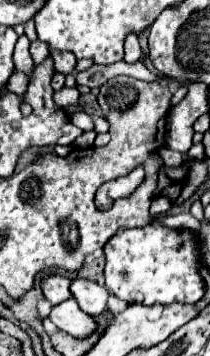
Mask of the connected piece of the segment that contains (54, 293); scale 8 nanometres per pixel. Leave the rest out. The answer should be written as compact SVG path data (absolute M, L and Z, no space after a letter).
M49 276L49 278L45 278L43 284L41 284L45 298L47 298L53 306L57 306L57 304L61 304L63 300L69 300L69 298L71 298L69 286L71 286L71 280L69 280L69 278L63 278L63 276Z

